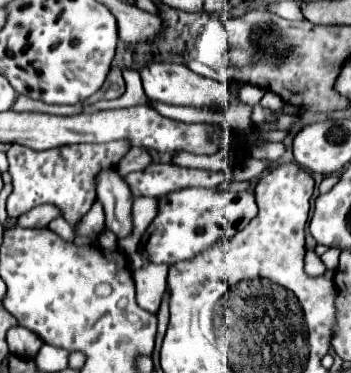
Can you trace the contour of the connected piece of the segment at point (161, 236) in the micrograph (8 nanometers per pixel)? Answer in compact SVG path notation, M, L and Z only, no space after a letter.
M176 189L174 193L158 197L158 215L152 225L146 229L140 241L140 253L146 261L156 265L174 265L178 261L190 261L202 249L210 249L210 245L218 245L228 237L234 237L240 229L244 229L258 215L258 205L254 201L252 191L218 191L218 189Z

